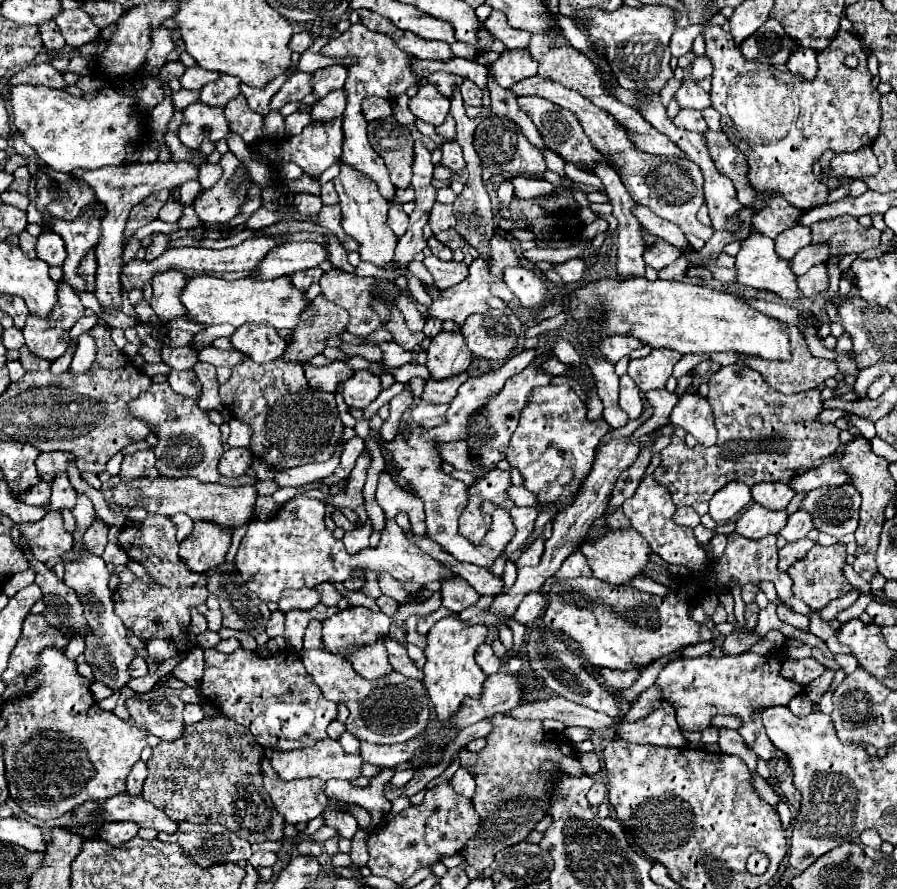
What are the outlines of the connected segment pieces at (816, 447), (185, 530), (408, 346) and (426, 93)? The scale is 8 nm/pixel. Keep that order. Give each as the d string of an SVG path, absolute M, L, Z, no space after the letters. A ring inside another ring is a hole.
M746 366L720 368L710 376L708 386L708 402L718 422L716 444L686 448L678 436L672 436L672 444L660 452L662 464L654 470L656 480L670 490L676 506L708 502L728 482L742 482L746 486L760 482L788 484L792 476L814 468L840 446L840 430L818 420L820 410L814 402L822 400L818 388L784 396L772 390L756 370ZM774 436L780 440L768 446ZM764 456L768 456L772 466L764 466Z
M177 513L175 515L172 515L170 516L170 519L174 521L177 526L176 539L178 540L178 542L182 542L183 539L187 538L192 532L192 519L184 513ZM178 521L183 523L178 526Z
M394 304L390 306L390 310L392 310L392 318L390 318L390 322L384 328L392 332L396 344L400 344L404 350L412 350L416 344L420 344L424 340L424 334L414 334L406 326L406 322L400 318L400 310Z
M426 84L418 90L418 94L414 98L410 98L410 112L424 120L430 122L434 126L440 126L444 122L444 118L448 116L450 110L450 100L444 98L434 84Z

